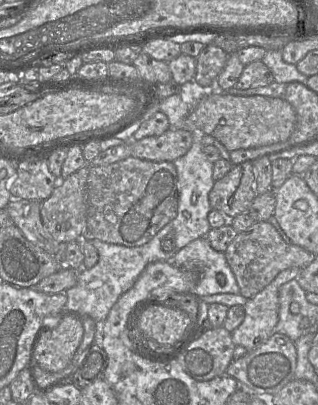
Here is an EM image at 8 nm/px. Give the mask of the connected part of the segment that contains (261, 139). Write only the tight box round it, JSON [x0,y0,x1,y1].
[182,86,296,152]

